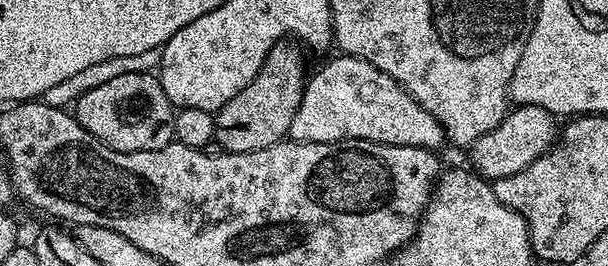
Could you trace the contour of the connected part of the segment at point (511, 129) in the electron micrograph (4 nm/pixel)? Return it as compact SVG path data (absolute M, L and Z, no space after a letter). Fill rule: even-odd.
M520 105L512 108L503 118L502 123L470 146L470 168L492 183L497 179L505 179L509 175L517 175L517 171L525 171L529 163L533 163L551 150L557 137L555 124L557 124L556 118L541 107Z

